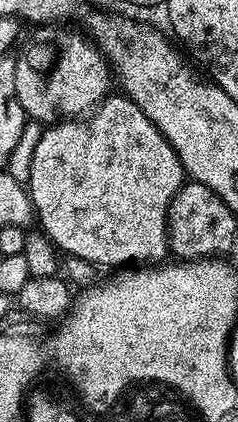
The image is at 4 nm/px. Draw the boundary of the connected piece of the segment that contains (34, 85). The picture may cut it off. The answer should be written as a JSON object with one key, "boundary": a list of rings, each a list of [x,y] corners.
{"boundary":[[[42,26],[34,41],[16,56],[16,98],[31,121],[43,126],[63,120],[82,118],[98,107],[112,92],[112,73],[98,45],[91,42],[81,31],[73,32],[66,26]]]}

